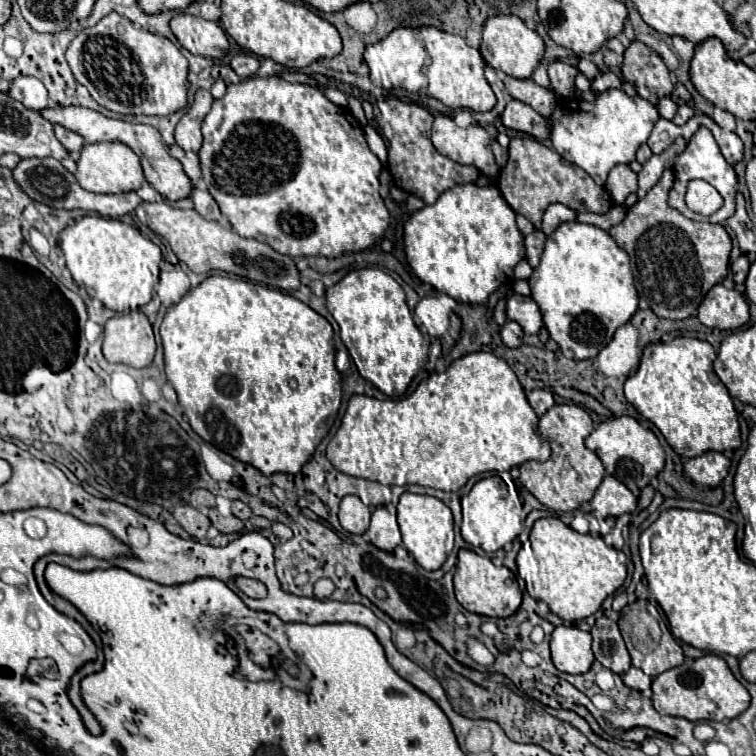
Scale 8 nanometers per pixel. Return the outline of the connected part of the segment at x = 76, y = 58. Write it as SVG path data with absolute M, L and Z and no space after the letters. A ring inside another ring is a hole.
M109 13L97 25L83 29L67 49L75 79L109 111L123 115L171 115L187 105L189 65L181 51L161 35L135 27L129 19Z

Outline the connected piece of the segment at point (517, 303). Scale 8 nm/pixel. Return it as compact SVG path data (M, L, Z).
M517 293L507 299L507 317L517 321L523 331L531 335L537 335L543 327L543 317L537 303L531 297L523 297Z

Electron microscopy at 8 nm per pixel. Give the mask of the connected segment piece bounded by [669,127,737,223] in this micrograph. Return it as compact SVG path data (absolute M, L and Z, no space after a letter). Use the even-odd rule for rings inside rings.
M699 127L697 133L689 139L687 149L685 149L679 157L675 157L673 171L675 171L675 183L673 183L673 189L669 191L669 205L673 207L673 209L681 211L685 217L689 217L689 219L693 219L693 221L707 221L707 223L725 223L725 221L735 213L735 185L737 185L737 175L735 175L735 169L733 169L733 167L725 161L725 157L721 155L721 149L719 149L717 141L715 141L713 133L711 133L707 127ZM693 179L703 179L703 181L711 183L711 185L719 191L719 195L723 197L725 203L723 203L723 207L721 207L717 213L713 213L713 215L709 215L709 217L703 217L703 215L695 215L691 209L687 209L685 193L687 191L687 183L693 181Z

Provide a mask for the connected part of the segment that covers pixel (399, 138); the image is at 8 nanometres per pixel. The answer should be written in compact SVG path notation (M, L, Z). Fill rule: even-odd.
M391 97L391 99L375 103L375 121L379 125L381 135L387 139L391 177L393 177L395 185L401 187L403 191L423 199L429 205L429 203L435 203L437 197L451 187L455 187L459 183L477 181L477 177L479 177L477 167L459 165L459 163L451 161L449 157L437 153L437 149L433 147L433 143L429 139L433 115L427 109L423 109L419 105L409 105L409 103L403 103L403 101Z

